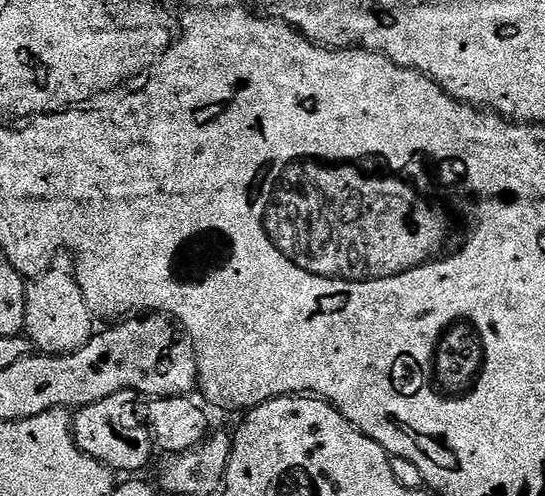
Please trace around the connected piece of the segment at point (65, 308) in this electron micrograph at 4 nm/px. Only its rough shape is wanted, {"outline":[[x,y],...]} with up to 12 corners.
{"outline":[[73,273],[26,288],[25,337],[43,354],[88,344],[96,319]]}

